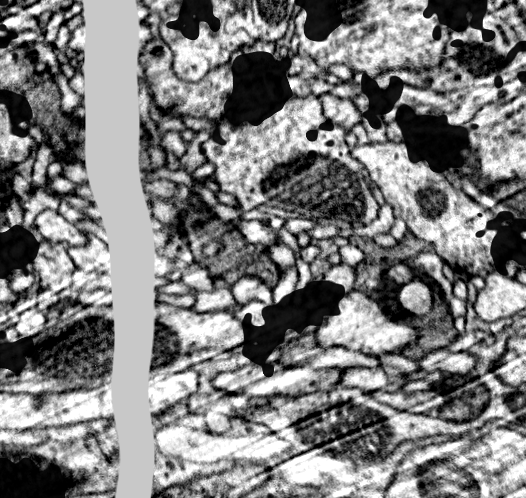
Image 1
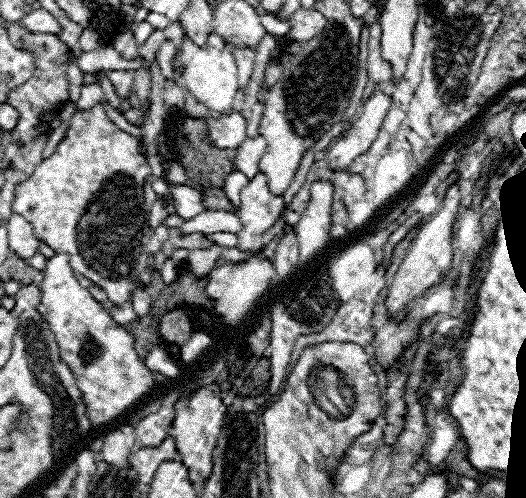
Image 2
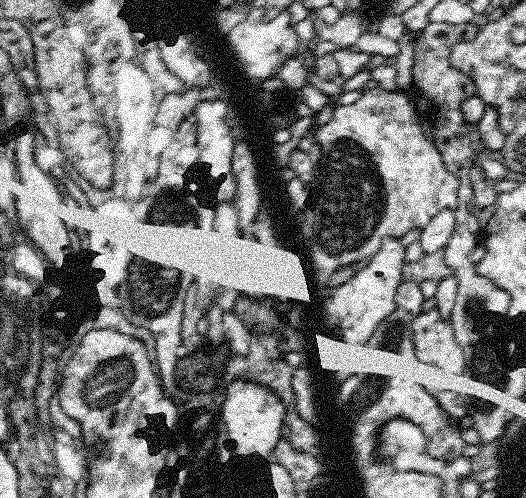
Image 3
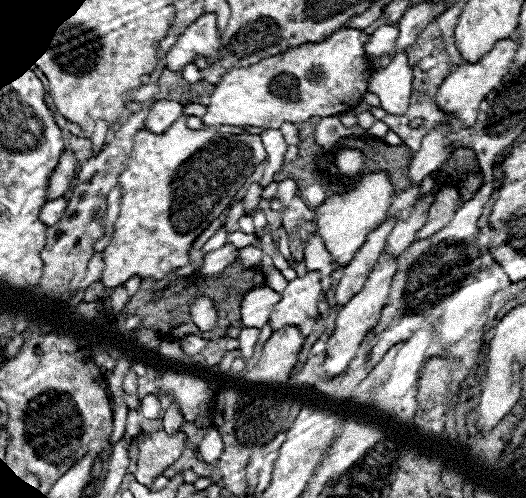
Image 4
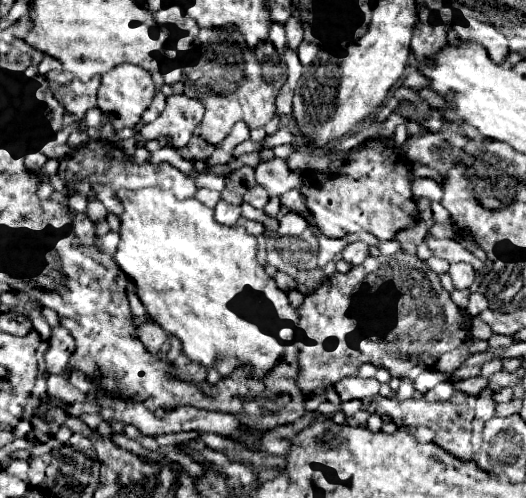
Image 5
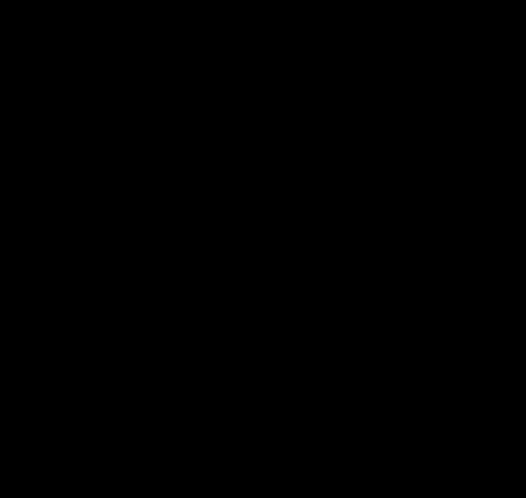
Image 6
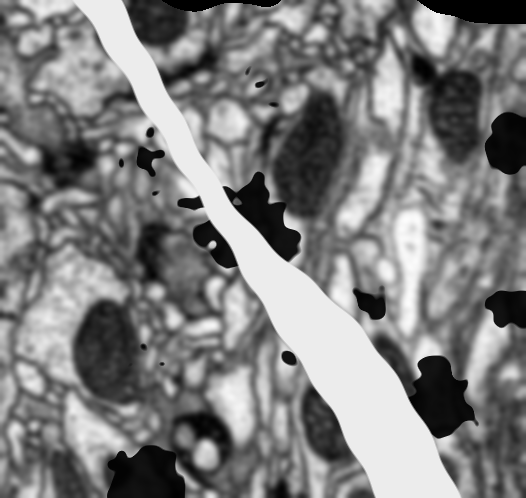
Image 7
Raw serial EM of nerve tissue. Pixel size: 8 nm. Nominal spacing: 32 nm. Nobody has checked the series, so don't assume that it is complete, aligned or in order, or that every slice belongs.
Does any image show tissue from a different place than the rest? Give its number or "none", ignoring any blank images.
5

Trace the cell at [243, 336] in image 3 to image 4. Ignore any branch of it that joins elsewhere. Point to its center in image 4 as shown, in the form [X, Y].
[433, 153]

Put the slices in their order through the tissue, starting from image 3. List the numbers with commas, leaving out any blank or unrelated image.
3, 2, 7, 1, 4

